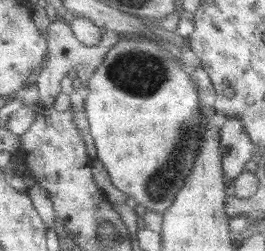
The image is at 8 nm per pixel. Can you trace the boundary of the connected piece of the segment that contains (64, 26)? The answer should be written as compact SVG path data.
M57 17L46 29L47 43L49 46L49 54L46 64L41 67L40 74L36 80L36 86L38 87L39 99L38 102L42 108L52 108L54 102L56 102L56 96L62 93L62 80L67 75L72 75L80 65L88 64L96 70L102 63L104 57L116 46L116 43L121 39L121 36L116 31L103 29L103 37L96 48L85 45L77 39L74 34L73 28L70 25L70 21L62 20L61 17Z

